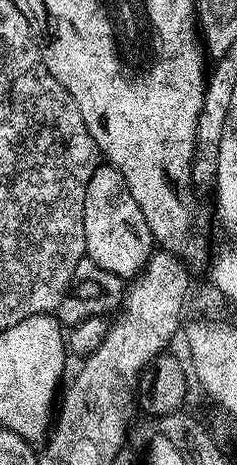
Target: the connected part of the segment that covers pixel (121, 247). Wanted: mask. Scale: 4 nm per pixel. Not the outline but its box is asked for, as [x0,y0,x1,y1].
[82,163,152,278]

